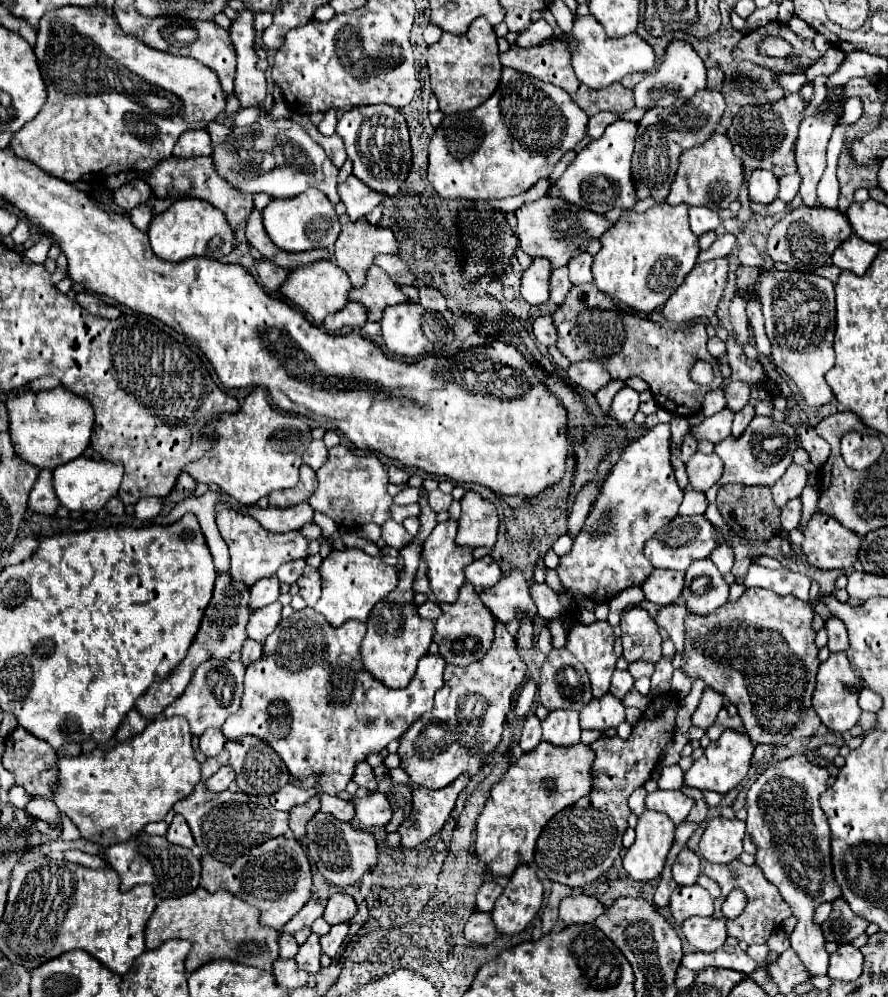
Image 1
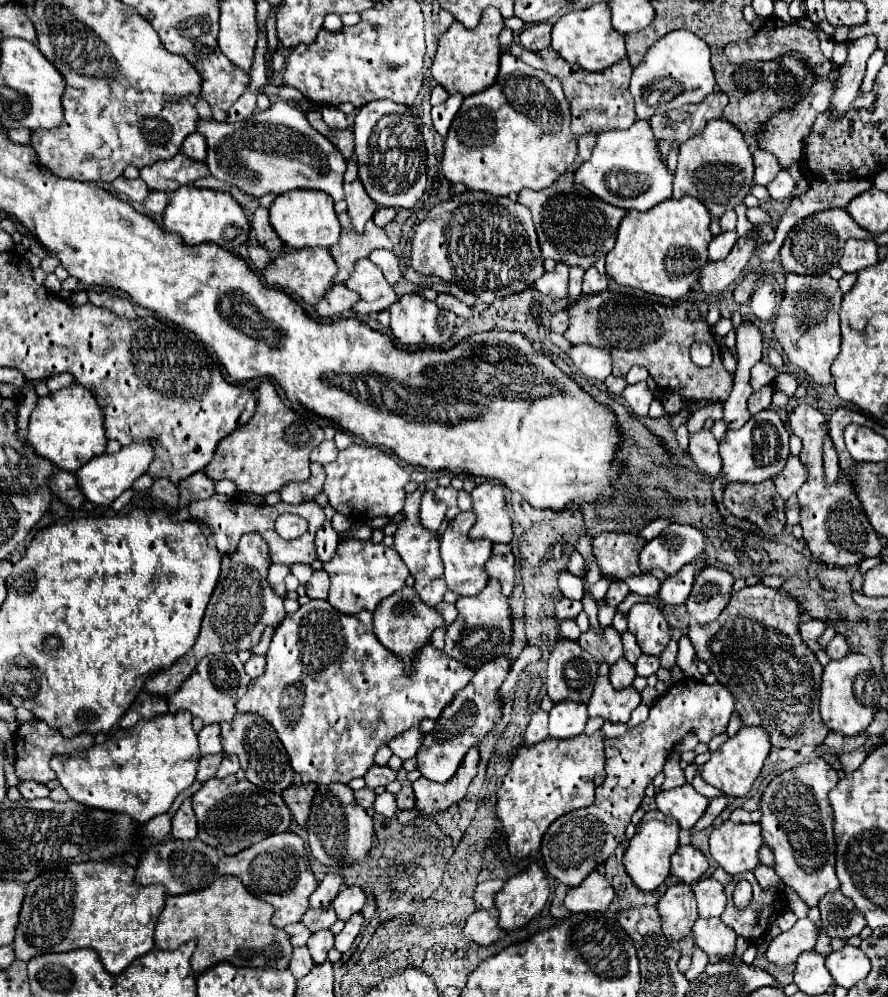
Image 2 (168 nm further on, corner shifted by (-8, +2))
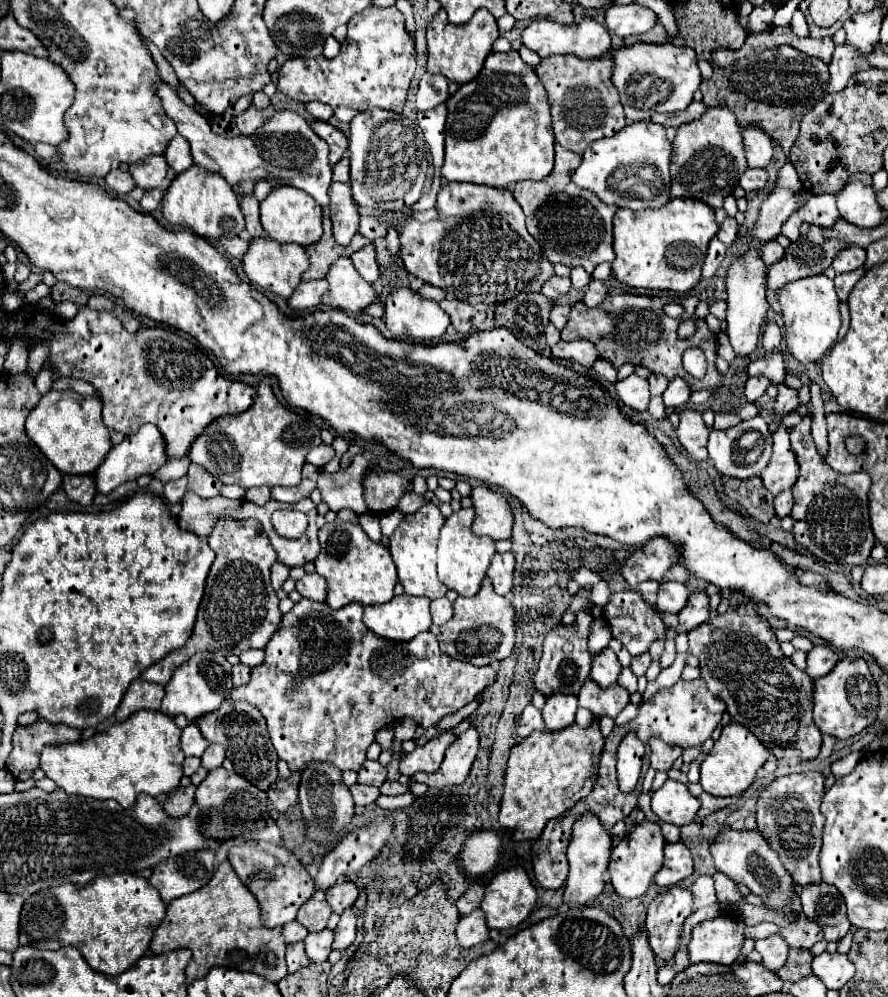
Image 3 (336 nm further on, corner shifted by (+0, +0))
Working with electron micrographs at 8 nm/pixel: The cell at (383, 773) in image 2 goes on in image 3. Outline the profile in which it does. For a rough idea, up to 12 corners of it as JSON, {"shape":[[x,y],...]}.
{"shape":[[367,760],[359,770],[359,784],[379,788],[387,770],[377,760]]}

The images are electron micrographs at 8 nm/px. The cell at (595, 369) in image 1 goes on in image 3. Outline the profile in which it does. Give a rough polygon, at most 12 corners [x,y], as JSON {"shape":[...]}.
{"shape":[[587,340],[557,342],[551,348],[559,360],[593,366],[599,358]]}

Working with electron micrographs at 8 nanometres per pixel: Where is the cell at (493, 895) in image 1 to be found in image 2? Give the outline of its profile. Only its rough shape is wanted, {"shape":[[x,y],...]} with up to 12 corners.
{"shape":[[487,880],[475,888],[477,908],[493,908],[503,880]]}

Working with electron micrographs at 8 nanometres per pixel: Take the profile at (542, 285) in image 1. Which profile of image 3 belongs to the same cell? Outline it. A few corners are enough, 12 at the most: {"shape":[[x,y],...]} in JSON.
{"shape":[[553,276],[541,288],[549,300],[559,300],[571,290],[569,278]]}

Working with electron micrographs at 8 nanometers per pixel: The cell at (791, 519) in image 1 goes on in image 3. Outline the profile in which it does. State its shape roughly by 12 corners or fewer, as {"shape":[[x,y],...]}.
{"shape":[[791,490],[775,496],[775,514],[779,518],[791,514]]}

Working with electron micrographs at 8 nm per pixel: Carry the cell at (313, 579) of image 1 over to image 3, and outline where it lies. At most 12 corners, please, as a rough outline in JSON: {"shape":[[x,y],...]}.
{"shape":[[319,574],[297,580],[303,598],[323,602],[327,582]]}

